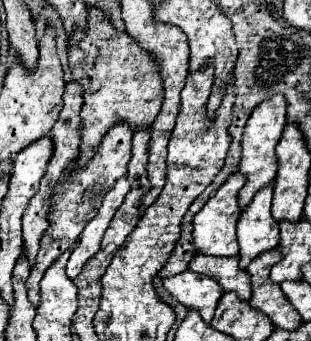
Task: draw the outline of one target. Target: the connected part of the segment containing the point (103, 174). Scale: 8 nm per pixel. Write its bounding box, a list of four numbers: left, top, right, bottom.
[26,124,132,308]

